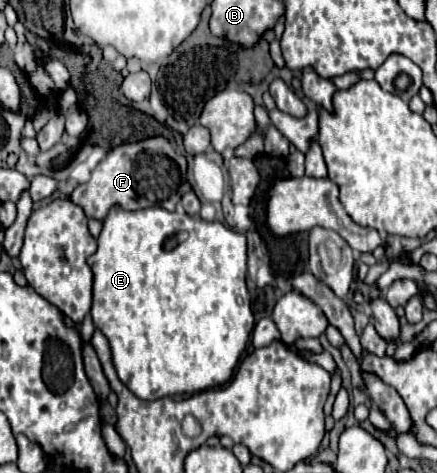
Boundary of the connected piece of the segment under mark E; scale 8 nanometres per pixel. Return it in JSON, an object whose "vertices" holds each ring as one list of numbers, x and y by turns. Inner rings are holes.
{"vertices":[[113,206,107,218,103,220,103,230,97,240,97,252,87,258,87,264,93,270,93,308,91,308,93,322,107,336,111,350,113,350,113,362,115,362,117,374,121,382,127,388,131,388,135,396,139,396,141,400,159,400,159,398,173,396,173,394,193,394,193,392,217,388,217,386,227,384,227,380,231,380,237,368,237,362,247,346,253,324,255,324,251,302,249,302,249,292,245,286,247,244,241,232,231,230,223,226,221,222,205,222,199,216,177,214,177,212,169,212,163,208,145,208,145,210,129,212,129,210,123,210,121,206]]}

